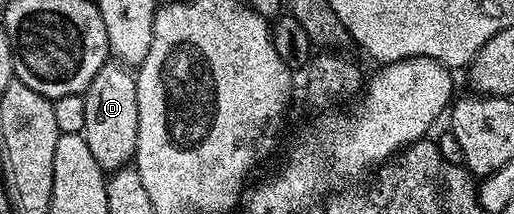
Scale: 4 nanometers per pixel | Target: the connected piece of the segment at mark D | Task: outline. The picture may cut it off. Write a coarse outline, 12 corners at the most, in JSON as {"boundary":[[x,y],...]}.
{"boundary":[[107,60],[84,94],[81,135],[103,171],[138,146],[137,76]]}

